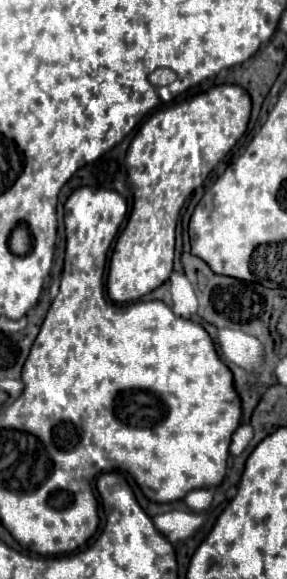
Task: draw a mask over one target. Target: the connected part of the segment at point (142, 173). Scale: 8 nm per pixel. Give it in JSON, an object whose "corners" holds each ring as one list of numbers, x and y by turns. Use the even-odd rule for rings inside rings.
{"corners":[[224,84,224,86,216,86,208,92,182,100,182,102,170,104,168,108,154,112,140,126,126,154,128,182,134,194,134,206,132,206,128,224,118,236,112,258,110,258,108,284,106,284,110,300,114,302,138,300,168,280,172,272,175,230,180,208,184,200,194,192,194,188,203,184,206,176,212,172,212,168,218,162,222,162,240,140,240,136,246,132,248,120,250,120,250,96,246,96,246,90,236,84]]}

